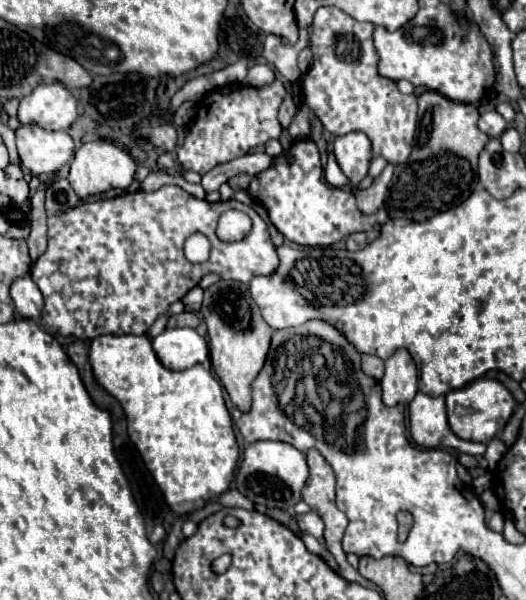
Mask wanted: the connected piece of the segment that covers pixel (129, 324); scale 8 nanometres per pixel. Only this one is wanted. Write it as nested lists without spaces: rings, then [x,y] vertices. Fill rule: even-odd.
[[[164,185],[154,193],[146,193],[146,191],[124,193],[114,199],[84,203],[62,215],[48,217],[48,249],[32,265],[30,275],[32,275],[32,281],[38,285],[38,289],[42,291],[44,303],[46,303],[40,317],[42,329],[50,335],[60,333],[64,337],[94,339],[106,333],[144,335],[148,327],[156,321],[156,317],[166,313],[166,309],[174,301],[180,301],[192,287],[196,287],[206,273],[216,273],[222,279],[250,283],[250,279],[258,275],[272,275],[276,269],[278,269],[276,247],[270,241],[266,223],[252,207],[236,199],[208,203],[206,199],[196,199],[188,195],[176,185]],[[228,209],[244,211],[252,219],[252,231],[246,235],[246,239],[238,243],[224,243],[216,237],[218,217]],[[192,233],[204,233],[212,243],[210,259],[206,263],[194,265],[184,257],[184,241]]]

